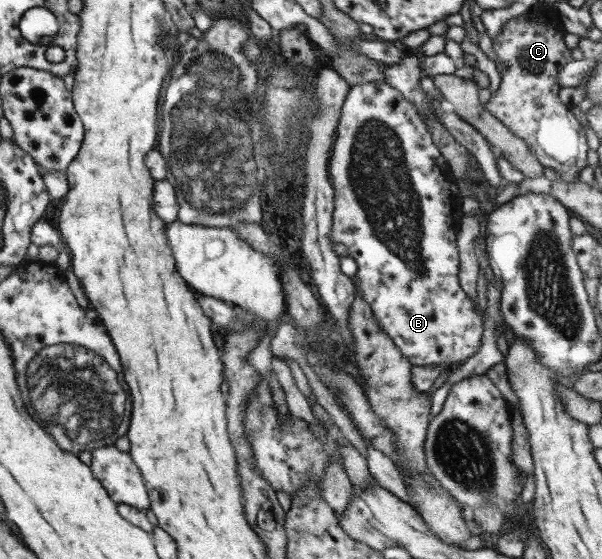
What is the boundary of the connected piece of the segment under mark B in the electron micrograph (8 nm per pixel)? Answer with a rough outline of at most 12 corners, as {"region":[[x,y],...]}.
{"region":[[350,86],[331,244],[414,366],[485,330],[459,181],[415,104]]}

